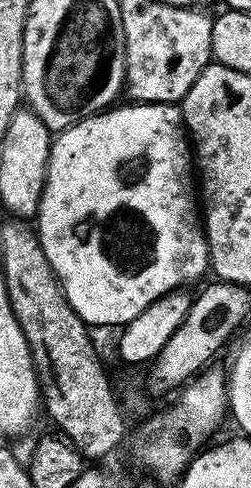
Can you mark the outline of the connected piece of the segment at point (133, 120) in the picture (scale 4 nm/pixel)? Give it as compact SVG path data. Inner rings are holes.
M127 103L121 109L109 108L103 113L94 113L68 129L61 129L55 134L48 160L48 174L44 180L44 193L40 196L38 210L38 236L42 243L42 251L46 251L46 259L50 259L50 267L59 279L62 291L74 307L74 311L82 318L85 325L116 325L123 327L130 323L154 299L172 293L187 286L187 281L196 281L208 268L208 239L204 236L201 214L198 212L198 201L194 196L194 185L188 182L190 173L190 141L182 120L182 113L175 104L154 105L151 103Z

